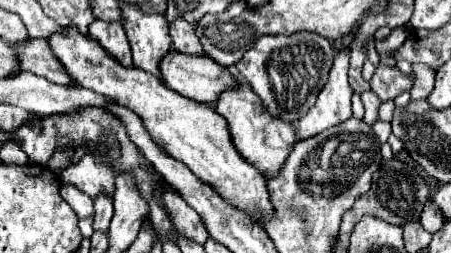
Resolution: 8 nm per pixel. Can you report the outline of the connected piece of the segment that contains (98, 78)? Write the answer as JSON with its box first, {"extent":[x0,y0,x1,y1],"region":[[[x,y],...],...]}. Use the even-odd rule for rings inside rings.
{"extent":[49,28,269,224],"region":[[[65,28],[65,34],[57,34],[49,38],[49,44],[55,56],[61,60],[69,76],[83,88],[89,88],[97,94],[109,96],[119,106],[133,110],[141,120],[157,146],[161,146],[169,156],[189,166],[189,170],[225,196],[225,200],[233,202],[233,206],[249,212],[259,224],[265,216],[269,216],[269,192],[265,188],[265,178],[257,168],[251,168],[249,162],[241,158],[237,148],[231,142],[229,128],[225,118],[219,116],[213,106],[187,100],[175,90],[167,88],[157,76],[141,72],[139,68],[125,68],[111,60],[111,56],[99,48],[93,38],[81,36],[75,28]]]}

